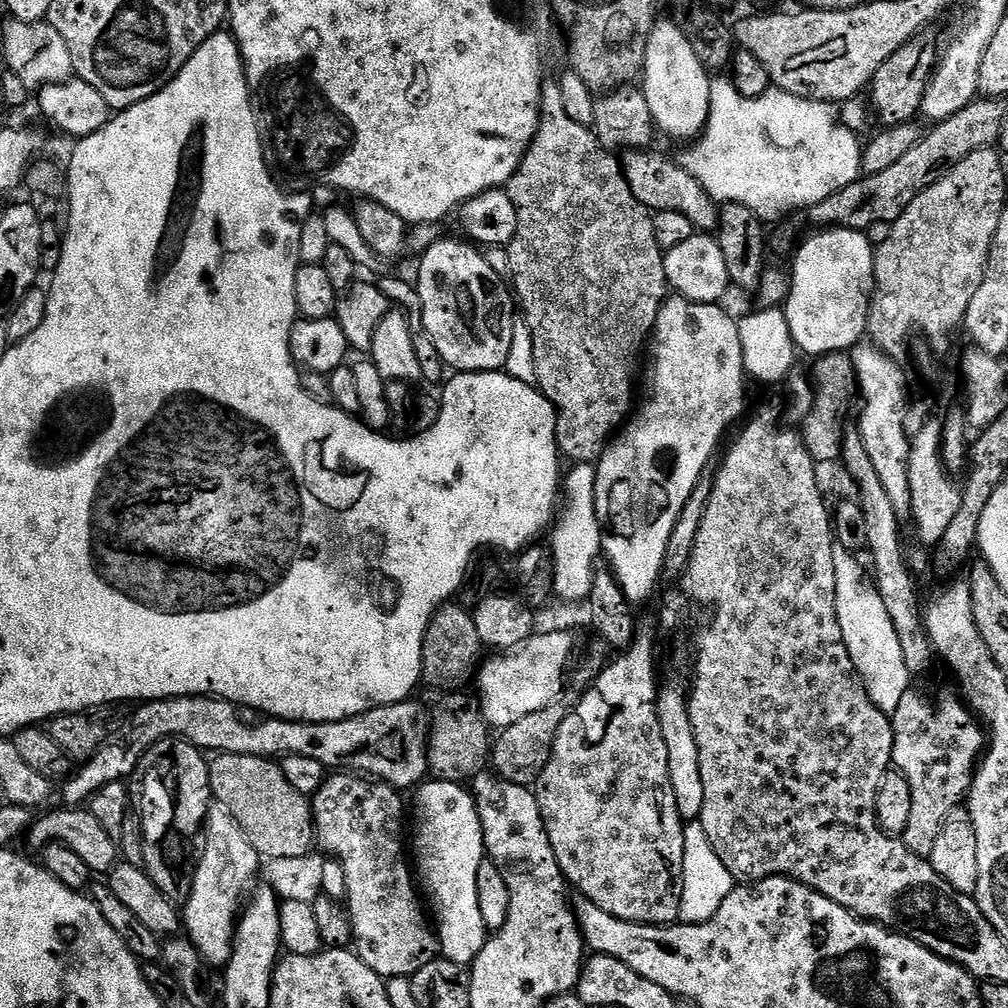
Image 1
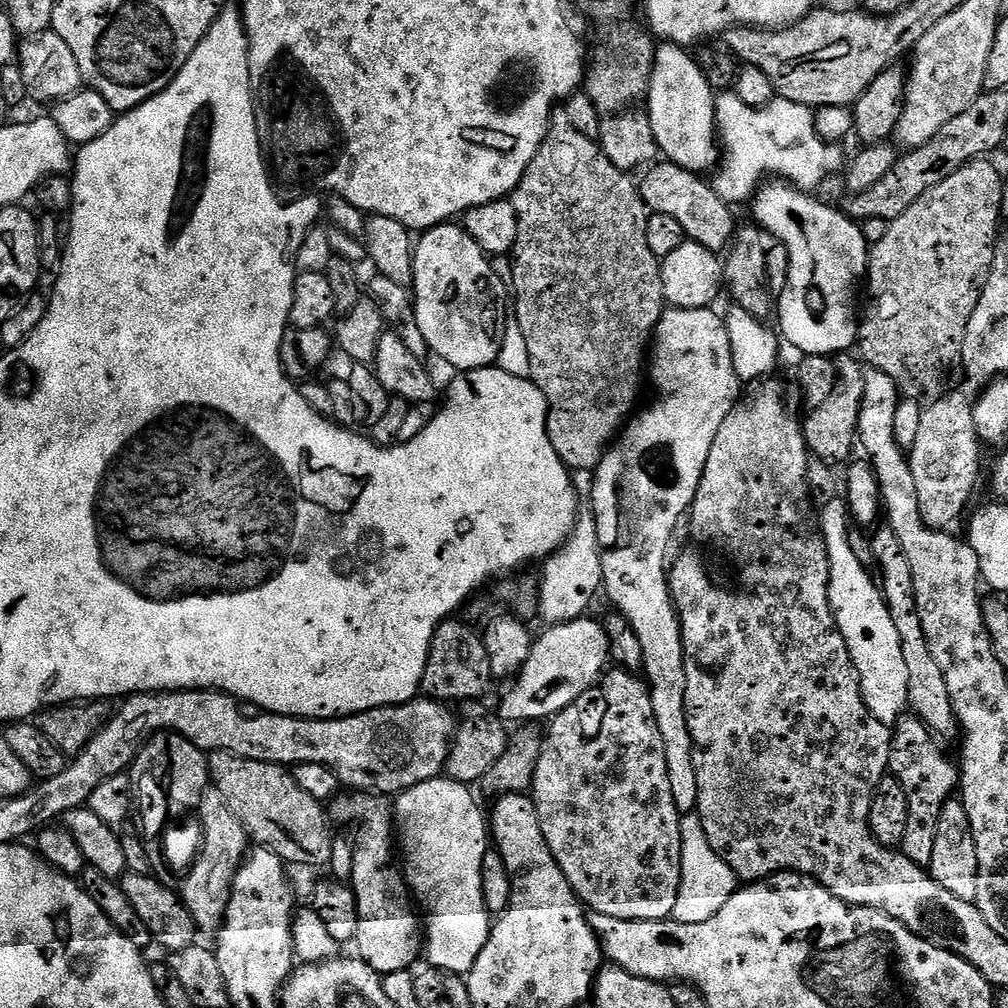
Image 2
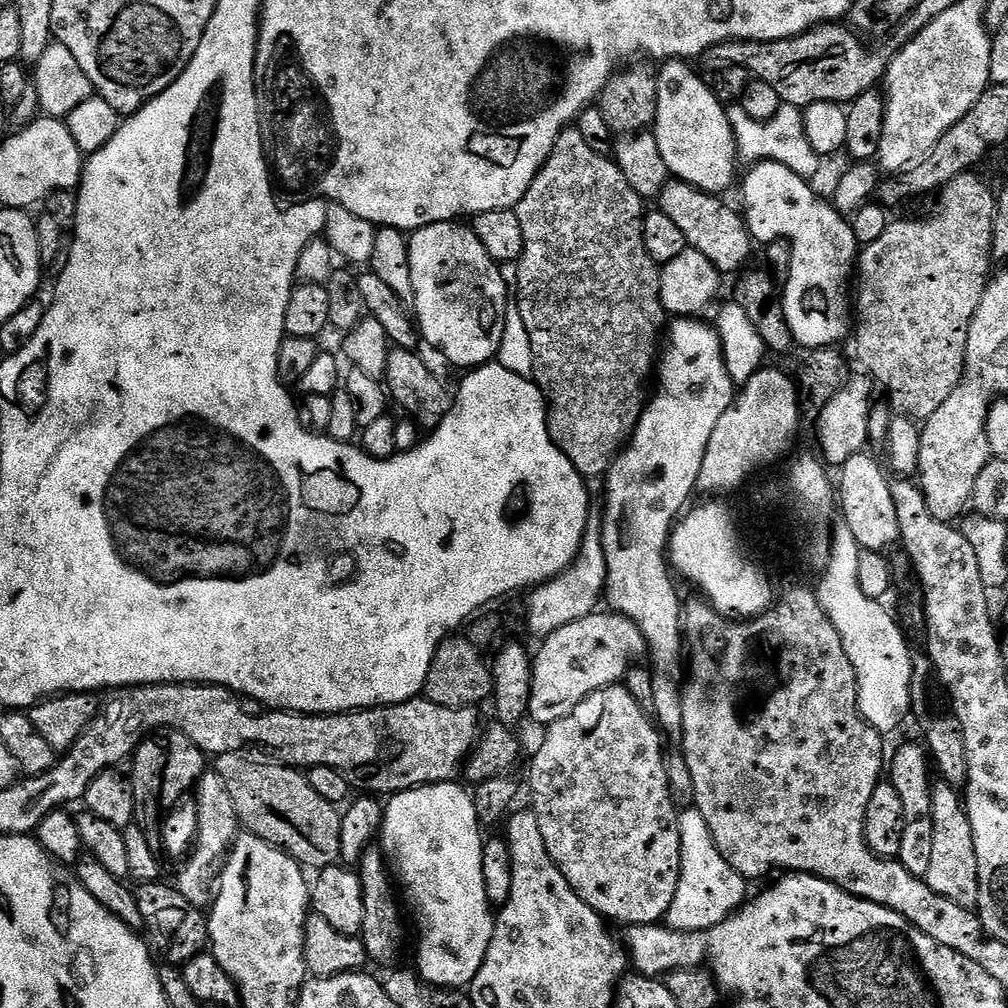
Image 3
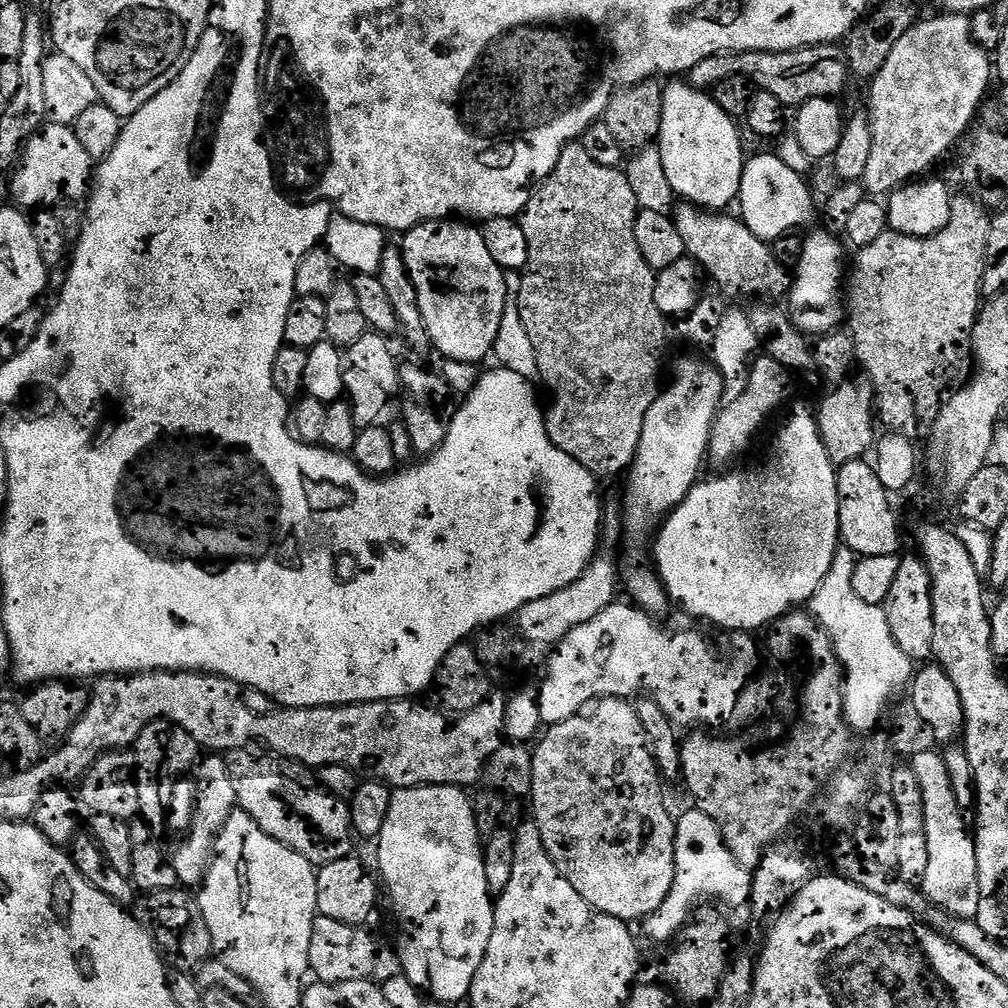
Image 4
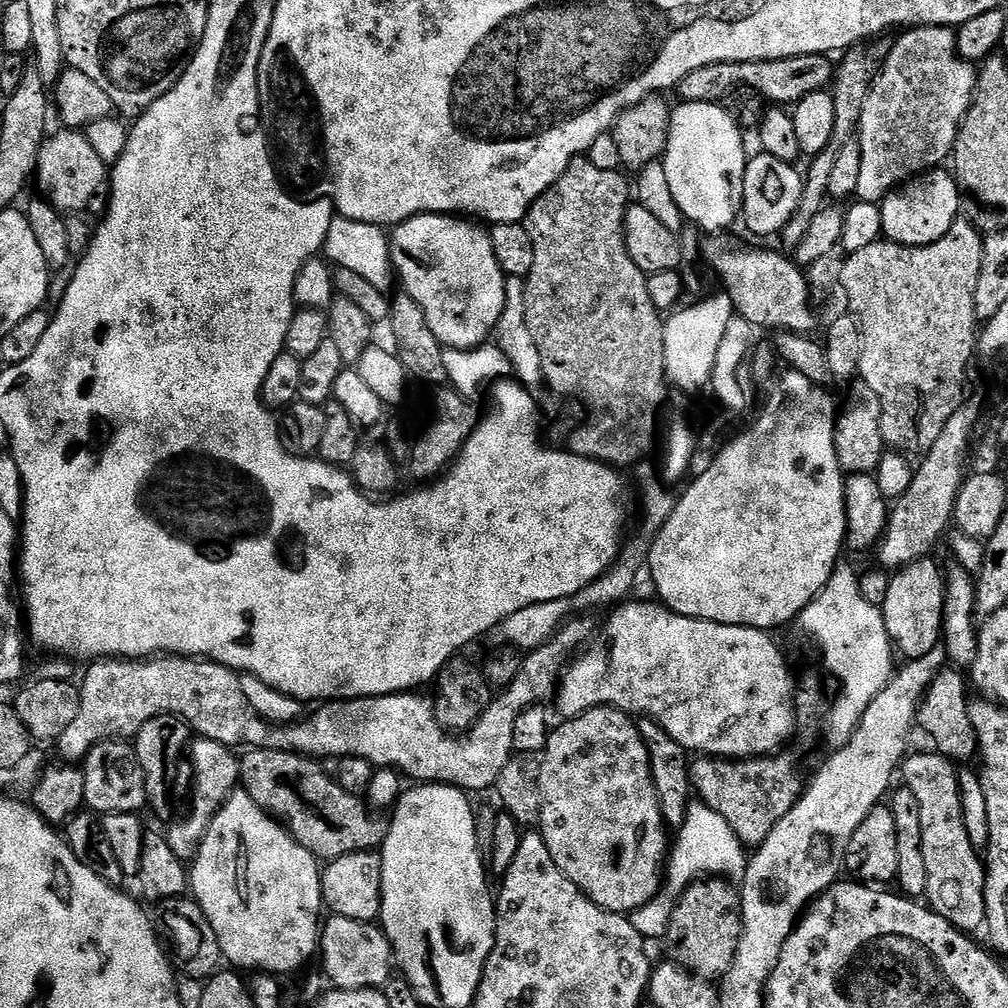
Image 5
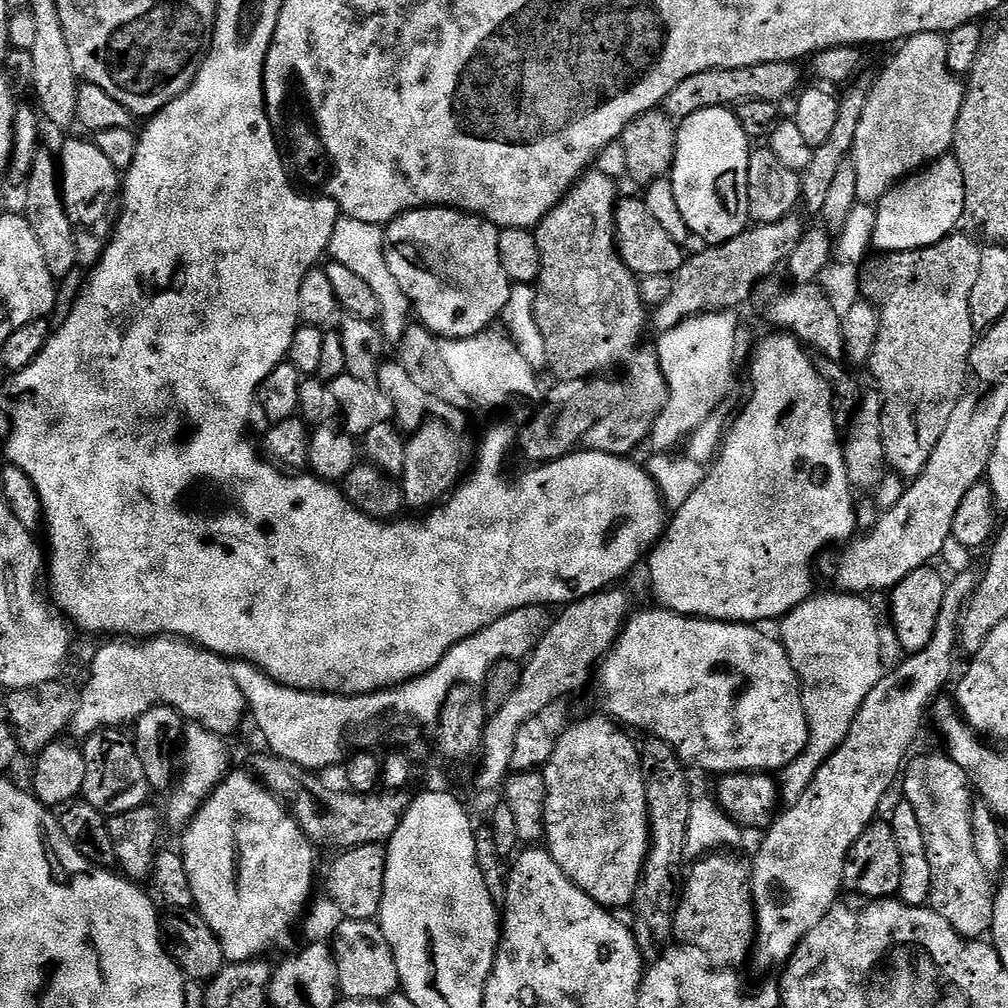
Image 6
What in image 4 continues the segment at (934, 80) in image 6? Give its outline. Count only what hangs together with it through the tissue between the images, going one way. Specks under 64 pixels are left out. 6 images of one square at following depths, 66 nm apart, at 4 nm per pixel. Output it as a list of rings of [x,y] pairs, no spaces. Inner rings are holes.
[[[963,13],[939,15],[928,20],[918,20],[913,24],[891,50],[886,65],[870,82],[868,113],[871,148],[869,165],[866,166],[862,185],[873,197],[885,197],[923,175],[922,172],[940,159],[955,141],[957,143],[973,125],[974,116],[990,86],[990,78],[993,79],[991,57],[974,42],[971,19]]]

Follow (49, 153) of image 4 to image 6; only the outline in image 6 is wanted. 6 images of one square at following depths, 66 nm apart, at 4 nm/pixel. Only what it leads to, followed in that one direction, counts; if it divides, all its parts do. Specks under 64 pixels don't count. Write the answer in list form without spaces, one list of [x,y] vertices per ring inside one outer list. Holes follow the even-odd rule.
[[[91,139],[68,140],[64,149],[58,152],[58,167],[60,187],[69,220],[84,230],[104,230],[104,227],[107,229],[112,220],[110,212],[115,213],[118,208],[122,176],[108,161],[106,154],[102,154],[102,150],[98,150],[98,146]],[[95,200],[104,200],[105,208],[91,208]]]

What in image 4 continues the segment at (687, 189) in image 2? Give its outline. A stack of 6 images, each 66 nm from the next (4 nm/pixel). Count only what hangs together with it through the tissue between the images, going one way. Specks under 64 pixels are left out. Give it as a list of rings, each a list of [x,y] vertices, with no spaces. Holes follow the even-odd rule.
[[[687,202],[677,203],[674,208],[674,219],[678,226],[678,234],[682,234],[685,253],[695,260],[703,271],[704,268],[708,271],[709,278],[721,288],[719,291],[729,301],[732,299],[732,302],[744,302],[740,300],[748,300],[751,296],[758,296],[754,298],[767,298],[769,301],[776,302],[780,300],[779,296],[787,297],[791,293],[794,283],[789,269],[774,258],[771,247],[761,237],[754,235],[744,225],[743,219],[737,218],[735,215],[733,215],[734,217],[724,215],[728,214],[697,208],[695,204]]]

